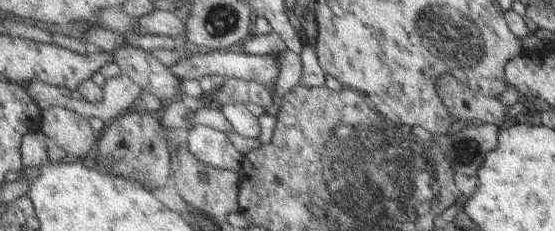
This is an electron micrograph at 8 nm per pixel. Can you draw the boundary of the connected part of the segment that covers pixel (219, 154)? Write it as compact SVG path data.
M196 125L188 134L188 146L199 160L224 170L247 168L244 155L229 142L228 134L208 126Z

